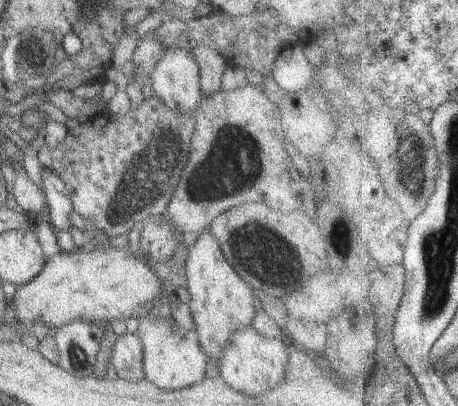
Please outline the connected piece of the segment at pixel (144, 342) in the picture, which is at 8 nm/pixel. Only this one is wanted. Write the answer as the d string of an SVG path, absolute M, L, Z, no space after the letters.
M141 315L136 333L141 343L143 377L161 390L177 390L198 383L204 377L207 357L198 345L194 330L184 329L172 317Z

